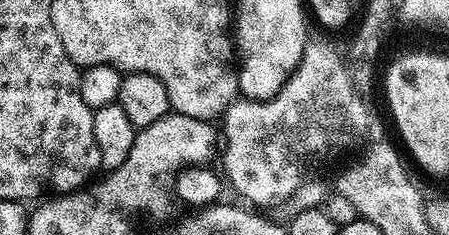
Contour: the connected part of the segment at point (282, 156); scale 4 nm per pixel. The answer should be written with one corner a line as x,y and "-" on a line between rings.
308,40
299,66
291,77
268,101
236,99
221,114
221,157
223,153
222,176
226,184
235,188
246,204
279,205
286,203
305,184
303,172
311,173
318,165
327,165
338,157
346,155
365,141
369,117
367,105
359,98
360,90
350,81
350,71
341,53
327,41

